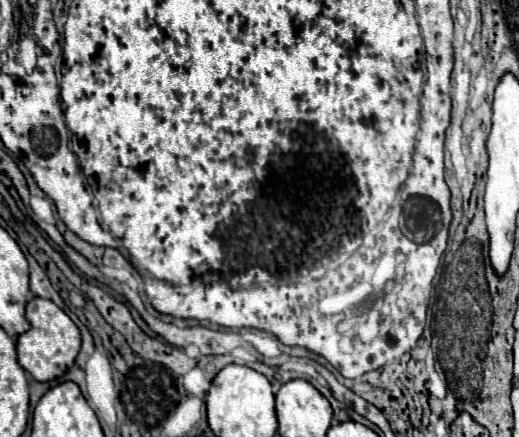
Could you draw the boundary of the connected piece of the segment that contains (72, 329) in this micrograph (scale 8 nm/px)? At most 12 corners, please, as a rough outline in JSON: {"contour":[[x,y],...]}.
{"contour":[[51,300],[27,302],[31,328],[17,338],[21,368],[37,382],[61,378],[81,334]]}

